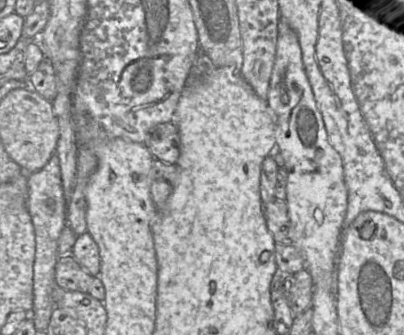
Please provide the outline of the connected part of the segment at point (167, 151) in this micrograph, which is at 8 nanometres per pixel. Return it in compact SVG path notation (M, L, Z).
M173 122L158 124L152 128L144 144L155 159L176 165L181 151L177 126Z

